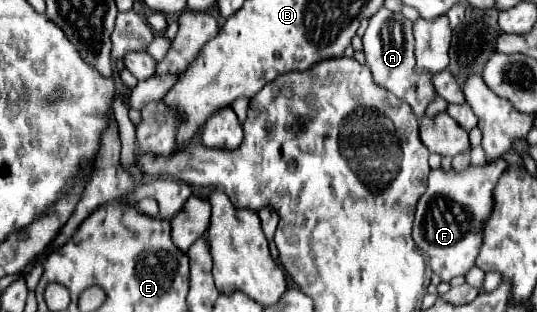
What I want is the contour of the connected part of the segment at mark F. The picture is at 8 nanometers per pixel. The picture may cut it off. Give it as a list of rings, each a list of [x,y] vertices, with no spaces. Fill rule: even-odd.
[[[503,159],[493,161],[485,167],[469,167],[461,173],[435,169],[429,173],[427,191],[421,195],[413,221],[413,239],[415,245],[427,255],[429,267],[441,281],[449,281],[457,275],[465,275],[479,255],[483,225],[493,207],[493,189],[507,169]]]

